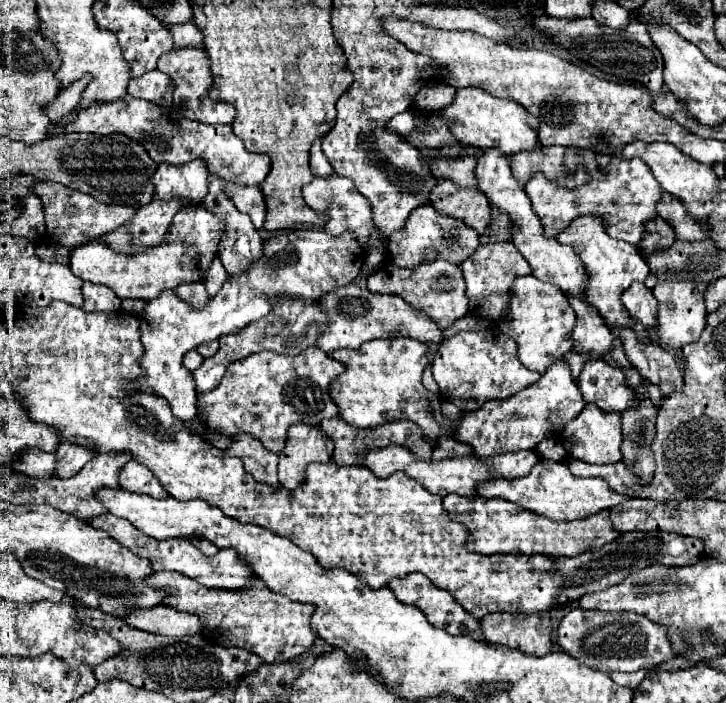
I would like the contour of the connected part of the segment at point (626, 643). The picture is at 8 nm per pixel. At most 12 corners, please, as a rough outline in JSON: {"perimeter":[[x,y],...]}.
{"perimeter":[[574,607],[558,645],[602,673],[676,657],[638,613]]}

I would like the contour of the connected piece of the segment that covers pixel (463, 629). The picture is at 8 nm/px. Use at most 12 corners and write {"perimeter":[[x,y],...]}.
{"perimeter":[[420,573],[392,579],[398,601],[434,627],[468,635],[480,621]]}

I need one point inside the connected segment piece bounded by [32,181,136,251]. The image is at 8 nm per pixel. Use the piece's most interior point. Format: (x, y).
(72, 218)

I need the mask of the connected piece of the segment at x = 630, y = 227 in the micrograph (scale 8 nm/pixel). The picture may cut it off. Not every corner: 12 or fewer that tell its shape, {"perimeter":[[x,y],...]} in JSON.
{"perimeter":[[568,147],[576,189],[528,179],[546,235],[584,213],[610,237],[640,245],[662,187],[638,157]]}

